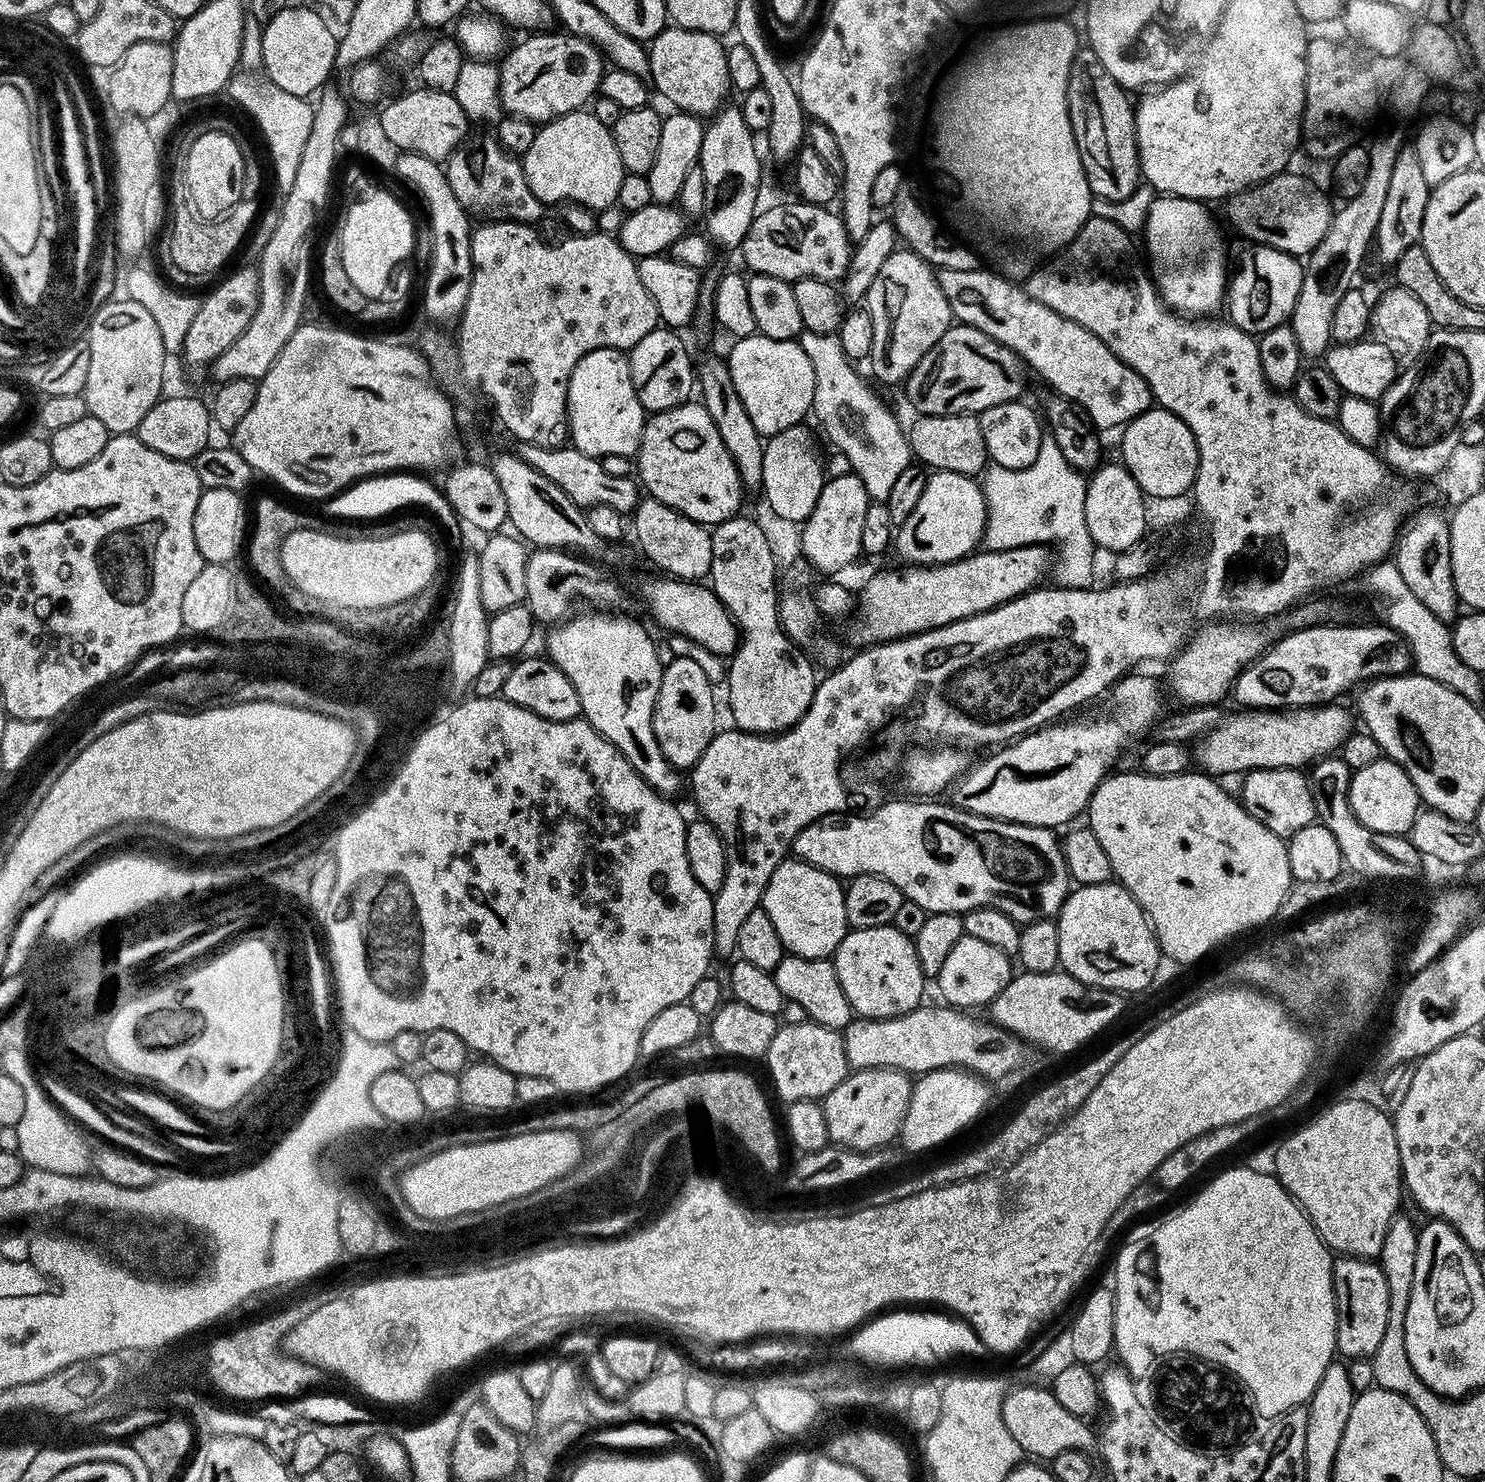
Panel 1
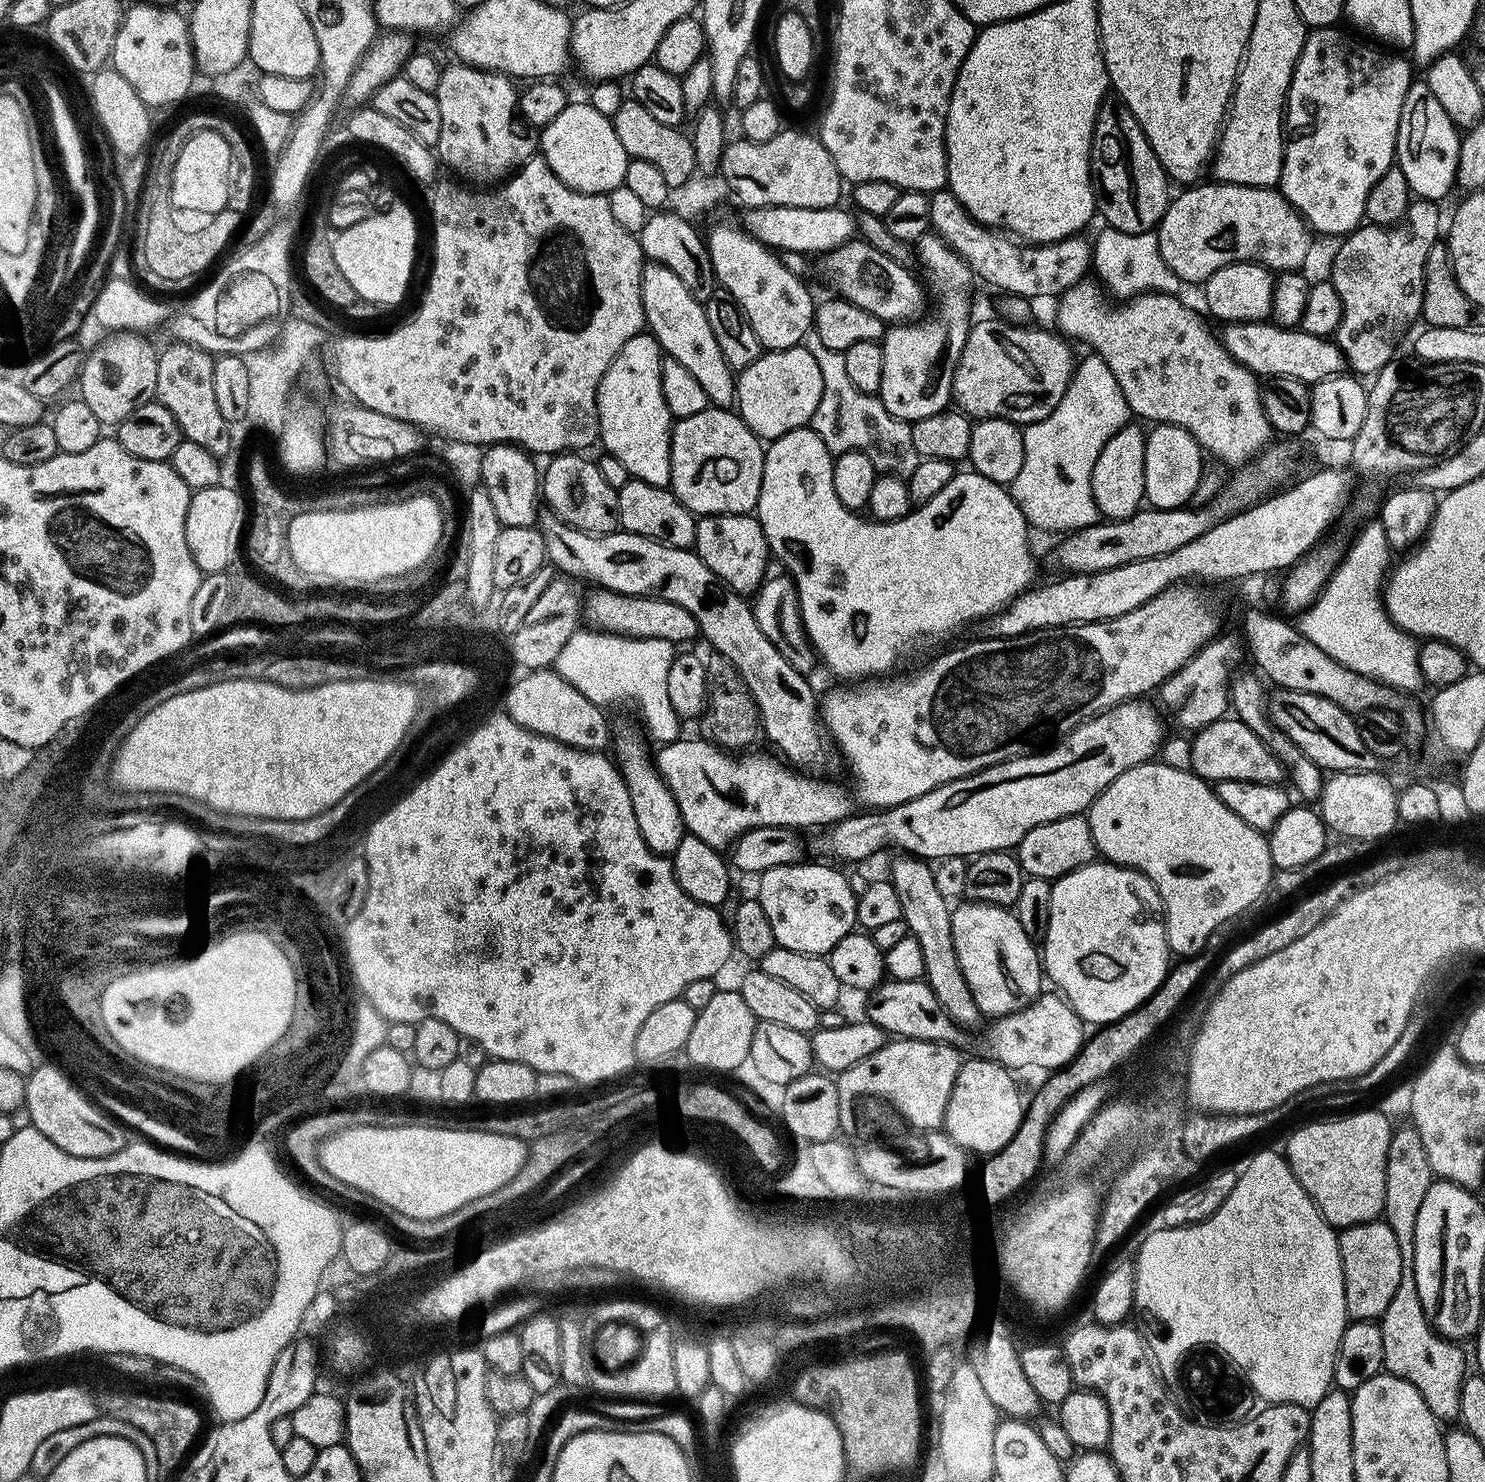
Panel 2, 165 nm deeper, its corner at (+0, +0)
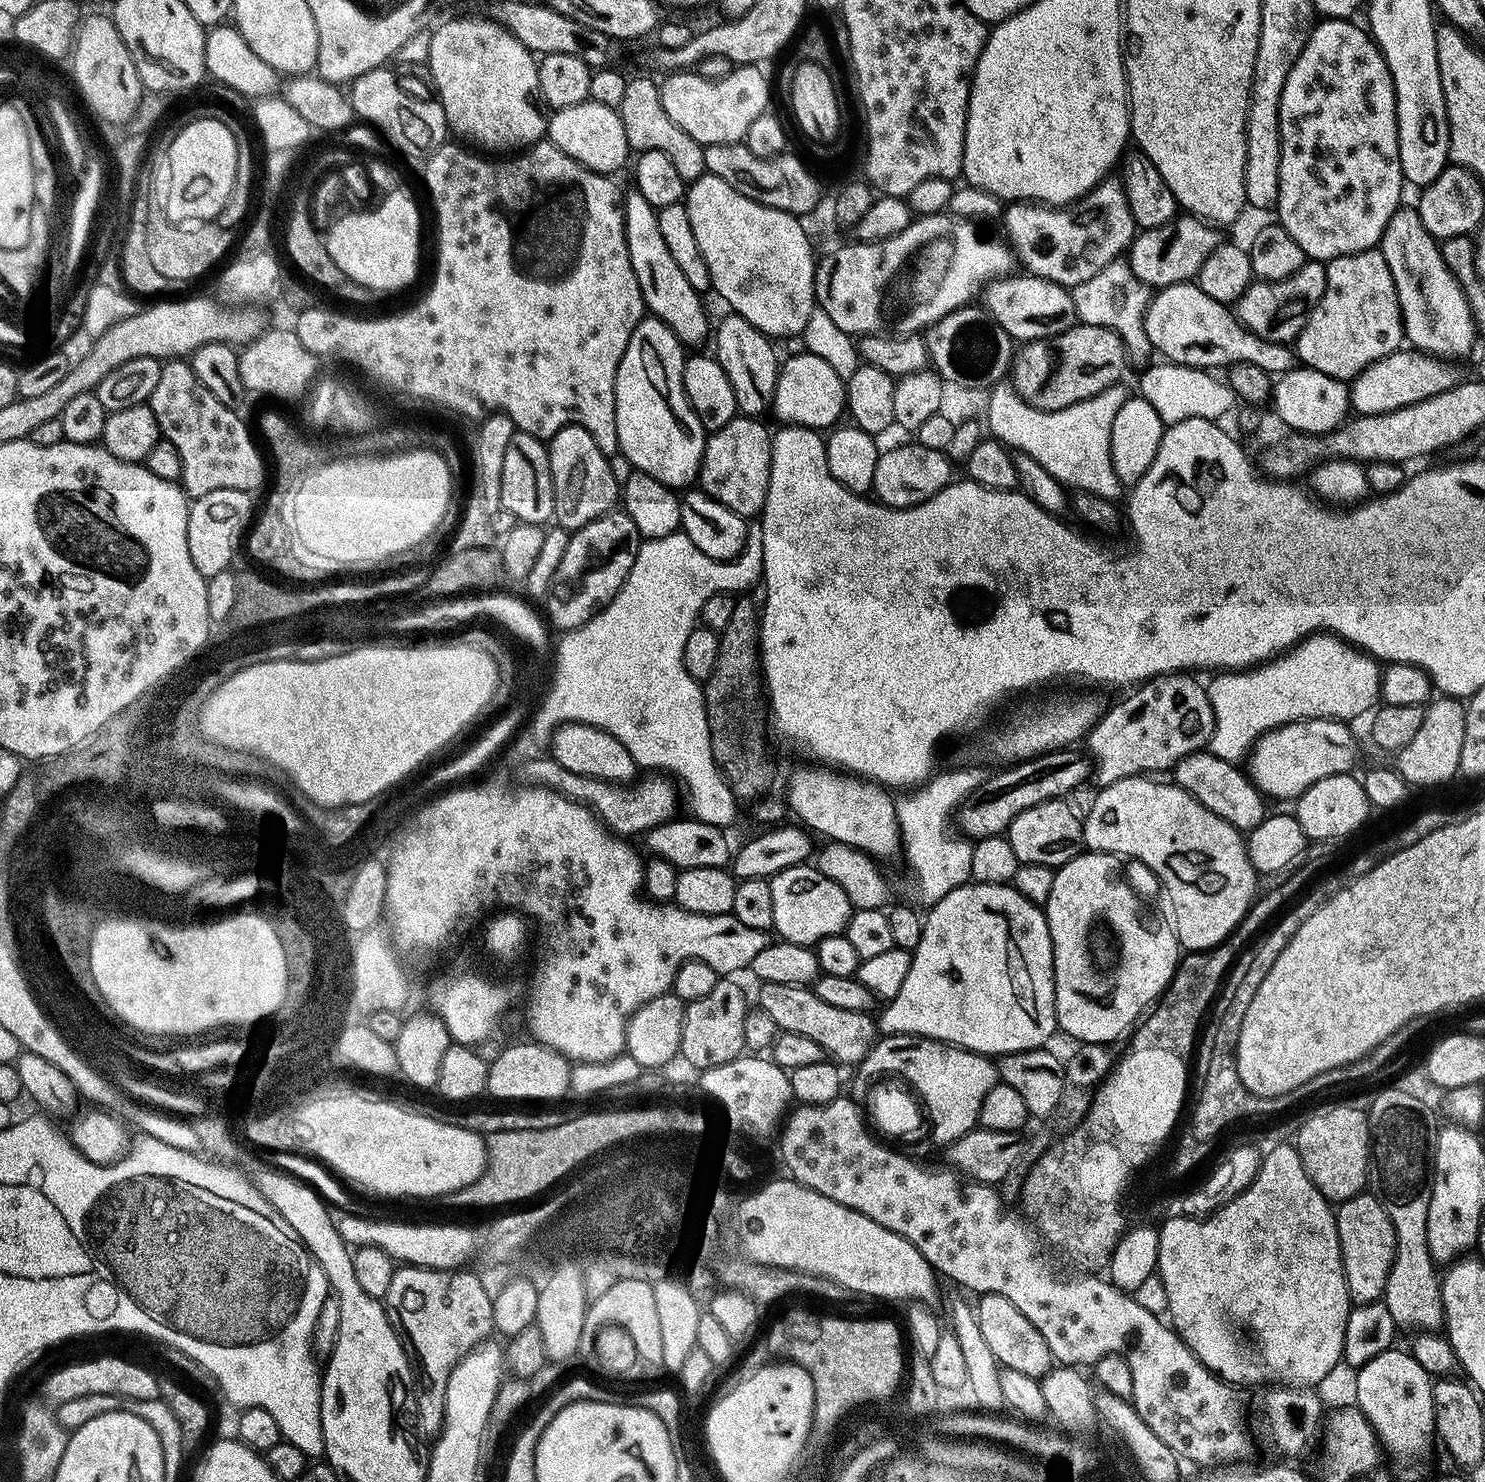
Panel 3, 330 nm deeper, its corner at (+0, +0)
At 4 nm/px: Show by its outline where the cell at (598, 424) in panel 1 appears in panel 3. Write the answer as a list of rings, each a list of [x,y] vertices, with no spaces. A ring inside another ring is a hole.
[[[644,318],[633,330],[616,374],[616,447],[619,455],[624,455],[635,471],[650,474],[650,478],[656,478],[673,490],[684,490],[697,483],[706,439],[703,431],[688,433],[684,429],[684,419],[690,416],[684,398],[685,359],[685,345],[680,343],[670,326],[655,318]]]

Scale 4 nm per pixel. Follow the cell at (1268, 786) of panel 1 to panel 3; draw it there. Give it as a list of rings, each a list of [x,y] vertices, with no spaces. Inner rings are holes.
[[[1201,750],[1178,761],[1171,769],[1170,776],[1177,788],[1186,790],[1188,795],[1193,796],[1202,806],[1206,806],[1206,810],[1230,822],[1230,826],[1237,828],[1240,833],[1247,834],[1253,832],[1264,820],[1266,800],[1251,779],[1241,769],[1240,773],[1236,767],[1231,760],[1223,760],[1220,756],[1212,755],[1211,751]]]

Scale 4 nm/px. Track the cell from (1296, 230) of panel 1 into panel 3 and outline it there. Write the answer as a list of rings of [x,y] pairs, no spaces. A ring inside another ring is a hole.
[[[1180,214],[1157,228],[1143,229],[1126,252],[1130,270],[1142,283],[1159,290],[1171,284],[1192,282],[1200,275],[1202,262],[1222,243],[1222,236],[1206,220],[1191,214]]]

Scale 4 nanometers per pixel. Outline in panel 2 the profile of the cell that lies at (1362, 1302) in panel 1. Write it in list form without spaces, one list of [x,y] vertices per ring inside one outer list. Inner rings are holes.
[[[1383,1218],[1345,1228],[1339,1237],[1348,1315],[1352,1320],[1379,1321],[1394,1298],[1394,1290],[1398,1290],[1398,1282],[1406,1275],[1406,1252],[1400,1249],[1401,1237],[1394,1234]]]

